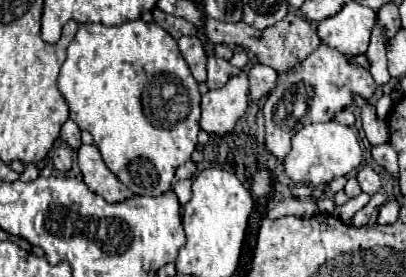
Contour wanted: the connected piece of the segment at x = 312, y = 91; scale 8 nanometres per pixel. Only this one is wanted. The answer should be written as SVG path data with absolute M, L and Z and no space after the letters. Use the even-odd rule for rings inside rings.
M320 44L306 60L290 68L288 72L278 74L278 82L268 94L268 100L262 108L266 120L266 148L278 158L284 160L290 152L290 138L296 130L312 124L312 122L328 122L336 116L336 112L348 108L354 102L354 96L362 96L366 100L372 98L376 90L374 78L366 68L360 68L348 60L342 52ZM278 104L286 106L286 114L278 116Z

